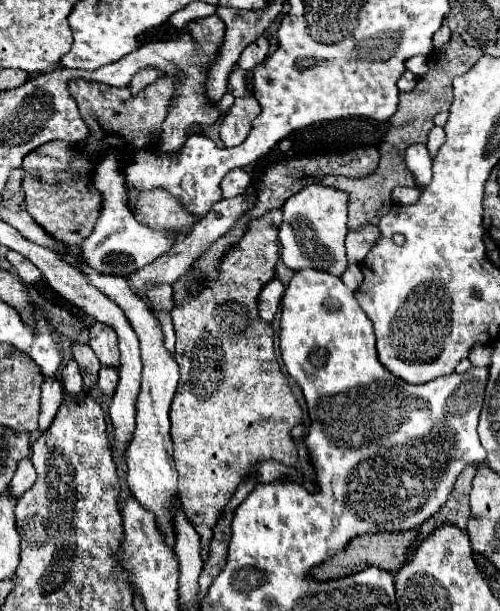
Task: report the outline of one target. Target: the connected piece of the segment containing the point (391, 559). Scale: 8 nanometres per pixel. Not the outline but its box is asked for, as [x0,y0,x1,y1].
[310,530,418,582]

